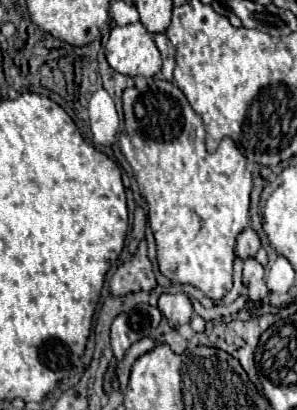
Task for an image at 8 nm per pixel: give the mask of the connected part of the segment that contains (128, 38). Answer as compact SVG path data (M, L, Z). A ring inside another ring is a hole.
M141 22L115 26L105 46L105 56L119 74L153 78L161 70L161 54Z

